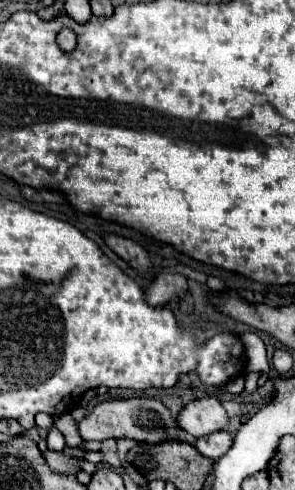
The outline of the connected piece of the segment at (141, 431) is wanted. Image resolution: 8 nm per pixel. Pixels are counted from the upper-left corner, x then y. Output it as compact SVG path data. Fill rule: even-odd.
M125 399L125 401L107 401L97 405L83 421L81 425L77 425L79 435L83 437L83 441L95 439L95 441L103 441L103 439L119 439L119 437L129 437L135 439L139 443L163 443L163 441L173 441L179 439L181 427L177 425L175 415L157 399Z

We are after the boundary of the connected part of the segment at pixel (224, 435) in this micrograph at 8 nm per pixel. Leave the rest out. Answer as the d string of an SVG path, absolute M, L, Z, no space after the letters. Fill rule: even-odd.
M217 431L209 437L197 439L195 447L203 457L209 457L209 459L215 461L215 459L219 459L221 455L225 455L229 451L231 443L233 443L233 437L227 431Z

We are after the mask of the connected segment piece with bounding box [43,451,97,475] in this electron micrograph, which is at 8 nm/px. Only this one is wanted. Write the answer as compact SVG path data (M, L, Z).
M45 451L43 453L47 465L51 467L51 471L55 473L75 473L75 471L87 471L87 473L95 473L97 467L93 463L81 461L77 457L67 457L63 453L55 453L55 451Z

